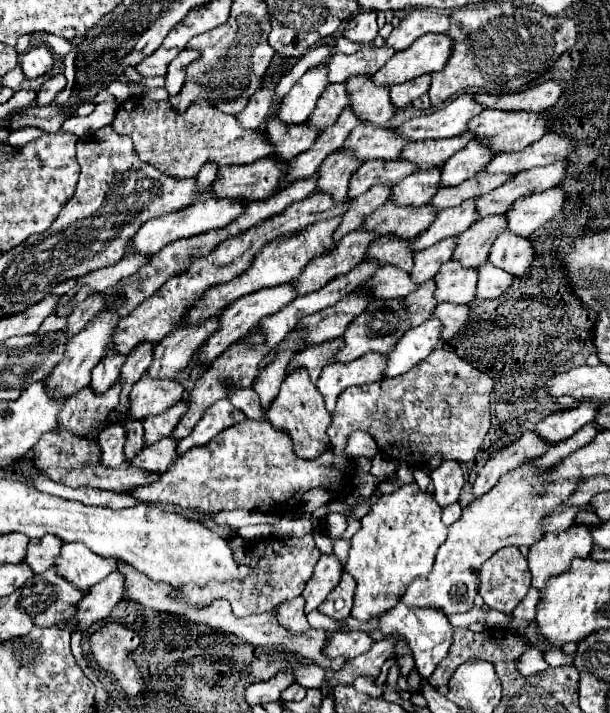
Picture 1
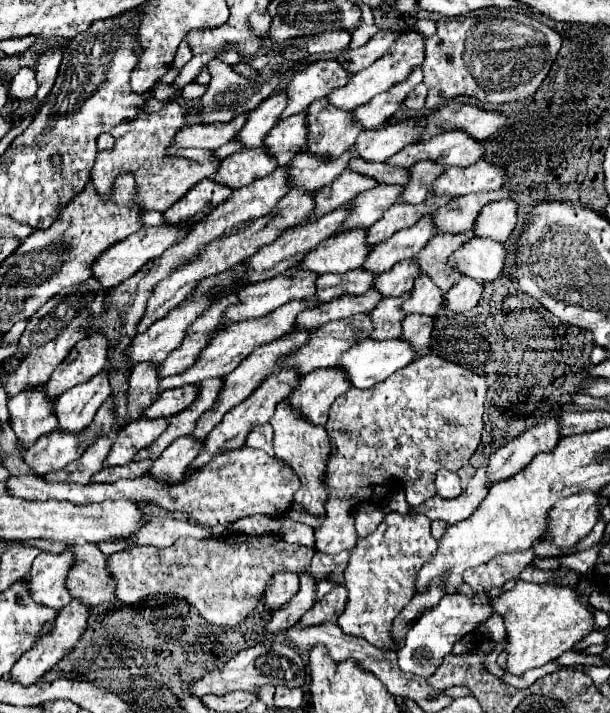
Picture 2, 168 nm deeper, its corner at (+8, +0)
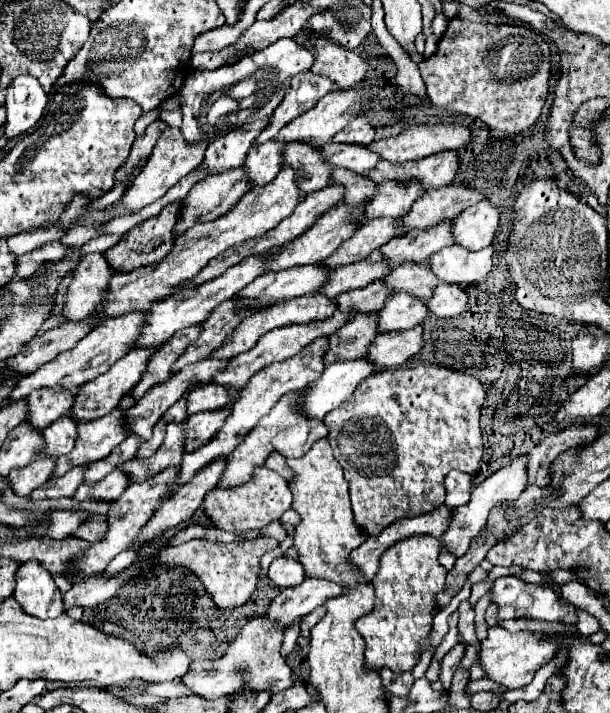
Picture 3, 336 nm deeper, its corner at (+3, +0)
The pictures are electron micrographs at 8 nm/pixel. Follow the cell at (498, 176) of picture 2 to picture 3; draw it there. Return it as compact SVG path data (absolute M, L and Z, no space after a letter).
M443 186L437 190L427 190L421 198L413 202L409 212L397 220L399 232L395 236L405 236L413 230L429 230L443 220L453 220L461 210L485 200L473 188L465 186Z

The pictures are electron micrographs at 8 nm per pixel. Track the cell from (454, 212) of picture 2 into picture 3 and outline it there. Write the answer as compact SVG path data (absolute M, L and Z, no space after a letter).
M445 220L435 228L429 228L423 232L411 232L409 236L403 236L403 238L393 238L381 246L381 254L391 270L395 270L405 262L413 262L413 264L425 262L441 248L453 244L451 226L453 222Z

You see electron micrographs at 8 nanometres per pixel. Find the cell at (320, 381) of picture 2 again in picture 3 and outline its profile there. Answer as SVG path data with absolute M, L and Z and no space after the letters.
M305 390L301 392L289 392L285 394L277 406L265 416L261 418L261 422L245 436L245 440L237 446L237 450L233 450L233 454L227 458L225 470L217 482L217 488L235 488L235 486L243 486L243 482L249 482L253 478L253 470L255 466L263 466L265 458L269 454L281 454L283 458L299 458L303 454L307 454L311 450L311 446L327 436L327 426L323 420L309 420L303 418L297 410L295 410L295 402L297 398L305 394Z

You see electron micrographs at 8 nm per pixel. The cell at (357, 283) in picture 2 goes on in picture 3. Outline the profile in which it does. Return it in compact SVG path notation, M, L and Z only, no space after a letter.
M311 294L311 296L301 296L301 298L293 298L289 302L277 302L275 306L267 306L267 308L261 308L257 310L255 314L251 314L249 318L245 318L237 330L233 330L233 334L229 334L229 338L225 338L225 342L213 350L209 354L209 358L217 358L217 360L229 360L241 352L247 352L251 350L259 338L273 330L273 328L283 328L283 326L291 326L291 324L309 324L309 322L317 322L317 320L325 320L325 318L331 318L333 312L335 312L335 302L325 298L323 294Z

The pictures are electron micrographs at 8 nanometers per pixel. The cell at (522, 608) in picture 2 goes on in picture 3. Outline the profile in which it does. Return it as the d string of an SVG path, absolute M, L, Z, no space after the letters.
M499 626L489 628L487 638L481 642L481 652L479 652L479 664L485 672L485 678L501 684L507 690L523 688L527 686L535 672L545 666L553 654L557 652L557 642L541 636L533 636L533 632L507 632Z

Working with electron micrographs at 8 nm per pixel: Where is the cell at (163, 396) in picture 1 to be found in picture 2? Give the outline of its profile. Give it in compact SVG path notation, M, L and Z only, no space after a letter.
M186 384L180 388L172 388L172 390L164 390L156 402L152 402L152 406L148 406L144 410L144 418L170 418L174 414L178 414L180 410L188 408L198 396L198 386Z

